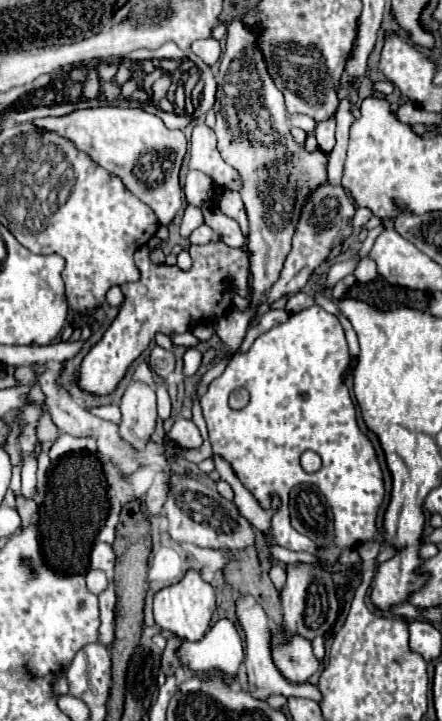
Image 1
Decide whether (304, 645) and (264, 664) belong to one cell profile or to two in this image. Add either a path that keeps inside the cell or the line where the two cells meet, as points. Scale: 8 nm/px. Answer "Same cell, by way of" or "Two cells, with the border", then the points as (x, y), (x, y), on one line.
Two cells, with the border (275, 627), (273, 658), (276, 667), (279, 669), (279, 672), (288, 680)

